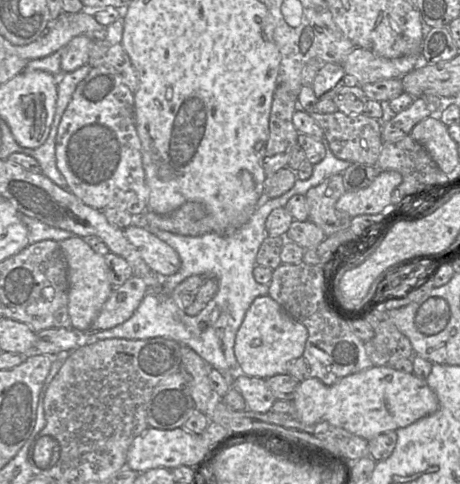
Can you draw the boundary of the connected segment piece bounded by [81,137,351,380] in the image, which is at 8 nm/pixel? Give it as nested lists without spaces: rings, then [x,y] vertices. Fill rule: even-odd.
[[[325,137],[321,139],[321,142],[325,147],[325,157],[313,165],[310,178],[307,180],[297,178],[294,186],[283,195],[272,199],[264,198],[249,221],[237,230],[225,235],[205,233],[198,236],[184,236],[163,230],[153,232],[178,253],[181,260],[179,270],[171,276],[162,278],[163,292],[148,292],[133,315],[124,323],[111,329],[81,334],[81,346],[112,338],[143,340],[163,337],[190,347],[220,373],[228,377],[233,375],[229,377],[230,380],[244,375],[239,371],[234,344],[238,329],[252,302],[257,297],[268,295],[269,292],[269,285],[258,283],[253,276],[258,250],[268,236],[265,226],[268,215],[274,209],[284,208],[292,196],[305,195],[310,188],[319,185],[324,179],[335,174],[342,174],[351,164],[349,161],[334,156]],[[193,275],[216,278],[218,291],[200,313],[196,316],[189,316],[171,293],[179,283]]]

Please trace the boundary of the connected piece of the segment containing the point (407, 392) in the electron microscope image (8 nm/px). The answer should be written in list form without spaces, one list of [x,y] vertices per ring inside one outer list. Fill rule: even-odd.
[[[371,366],[365,370],[349,374],[332,385],[325,385],[318,378],[308,378],[299,382],[293,399],[297,411],[297,419],[305,424],[328,422],[343,428],[366,440],[388,431],[396,431],[407,427],[423,417],[433,414],[439,407],[434,391],[428,386],[426,379],[413,373],[394,369],[392,366]]]

